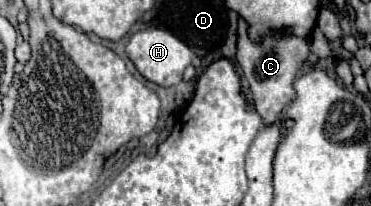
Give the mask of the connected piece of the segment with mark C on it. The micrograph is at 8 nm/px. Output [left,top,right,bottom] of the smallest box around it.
[237,19,309,125]

